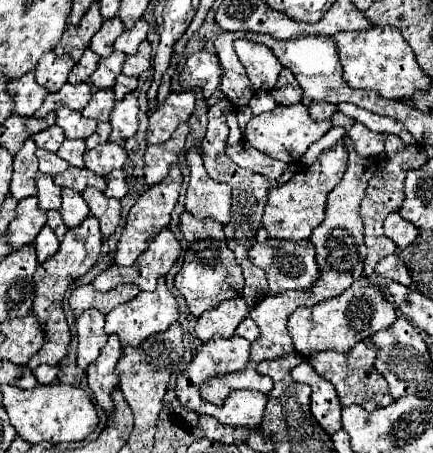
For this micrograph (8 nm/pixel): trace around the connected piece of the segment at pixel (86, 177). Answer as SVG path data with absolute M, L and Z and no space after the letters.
M69 168L67 172L63 174L57 174L53 176L53 182L61 188L71 188L75 192L83 192L87 186L93 186L97 188L99 192L105 190L105 178L101 176L95 176L93 172L89 172L87 168Z

